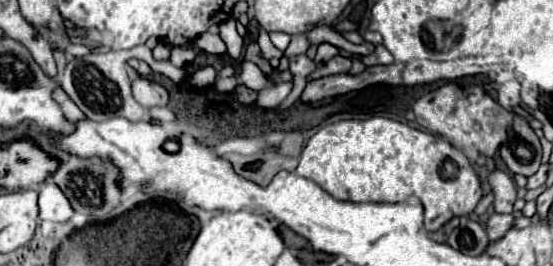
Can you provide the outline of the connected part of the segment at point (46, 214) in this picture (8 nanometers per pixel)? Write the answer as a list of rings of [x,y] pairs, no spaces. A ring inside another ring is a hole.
[[[56,184],[42,186],[38,206],[40,206],[40,220],[68,222],[74,216],[74,208],[70,206],[68,198]]]

